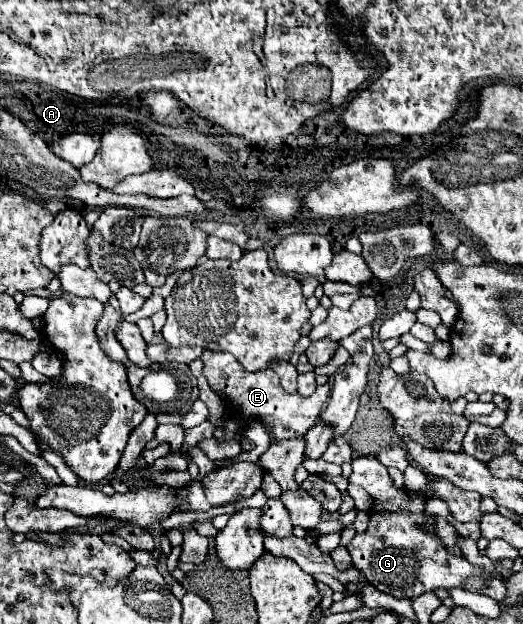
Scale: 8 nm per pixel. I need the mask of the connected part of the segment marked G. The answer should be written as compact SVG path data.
M358 457L352 461L352 475L348 477L350 485L364 487L374 500L368 529L362 535L354 535L346 547L354 567L364 573L368 583L392 597L412 599L438 587L462 587L468 577L480 575L480 567L470 565L464 557L448 553L442 539L434 533L434 521L430 515L426 515L424 507L424 499L428 499L428 495L422 491L394 489L390 485L390 476L380 473L382 470L387 472L376 457Z

